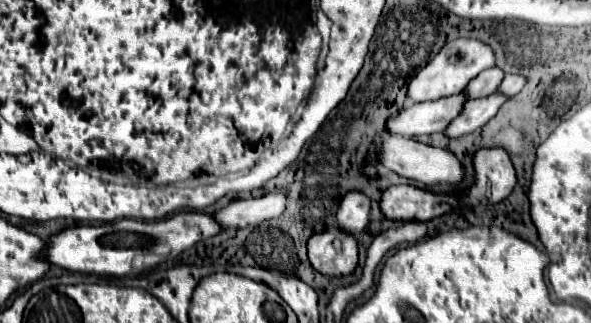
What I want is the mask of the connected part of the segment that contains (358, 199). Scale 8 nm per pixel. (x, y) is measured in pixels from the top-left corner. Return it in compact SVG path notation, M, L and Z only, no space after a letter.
M349 191L337 211L339 227L347 233L359 235L365 225L369 223L369 211L371 211L371 199L363 191Z

